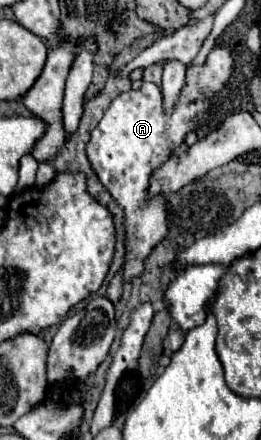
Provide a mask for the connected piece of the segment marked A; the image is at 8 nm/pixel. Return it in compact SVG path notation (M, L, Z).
M212 48L212 52L208 54L206 62L200 64L200 66L192 66L188 68L186 72L186 84L182 88L182 96L180 96L180 102L176 104L174 112L172 114L164 114L162 112L162 92L156 84L152 82L146 82L142 84L140 90L130 90L130 92L124 92L120 94L112 104L110 108L106 110L104 118L100 120L100 124L94 128L92 132L92 138L88 142L88 158L92 162L92 168L96 170L100 182L112 192L112 196L118 200L118 204L124 208L124 214L126 214L126 262L124 262L124 282L130 282L134 276L140 276L142 270L144 270L144 256L148 256L148 252L160 242L164 240L164 220L166 220L166 200L164 196L154 196L154 198L148 198L148 180L150 180L150 174L160 166L164 164L170 156L174 156L176 152L180 152L180 144L184 142L186 134L190 130L196 130L206 118L206 108L210 106L212 98L218 94L218 90L222 90L222 86L228 82L232 74L232 56L230 56L230 50L228 48Z

